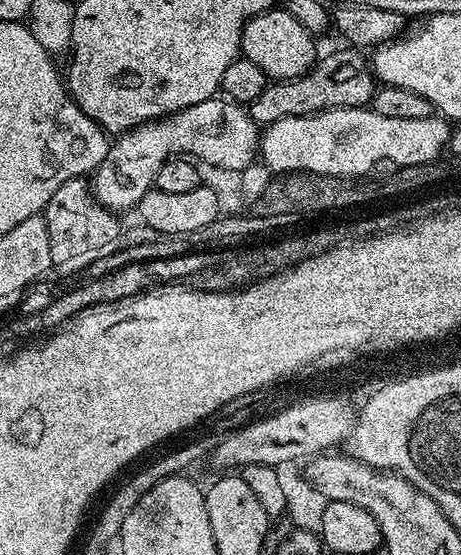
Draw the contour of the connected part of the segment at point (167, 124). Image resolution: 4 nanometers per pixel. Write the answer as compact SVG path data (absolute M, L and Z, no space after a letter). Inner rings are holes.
M213 97L170 117L138 125L115 141L92 178L90 188L98 204L121 213L137 206L153 186L156 172L171 156L203 157L203 162L230 169L248 167L260 149L260 126L241 104L224 97Z

